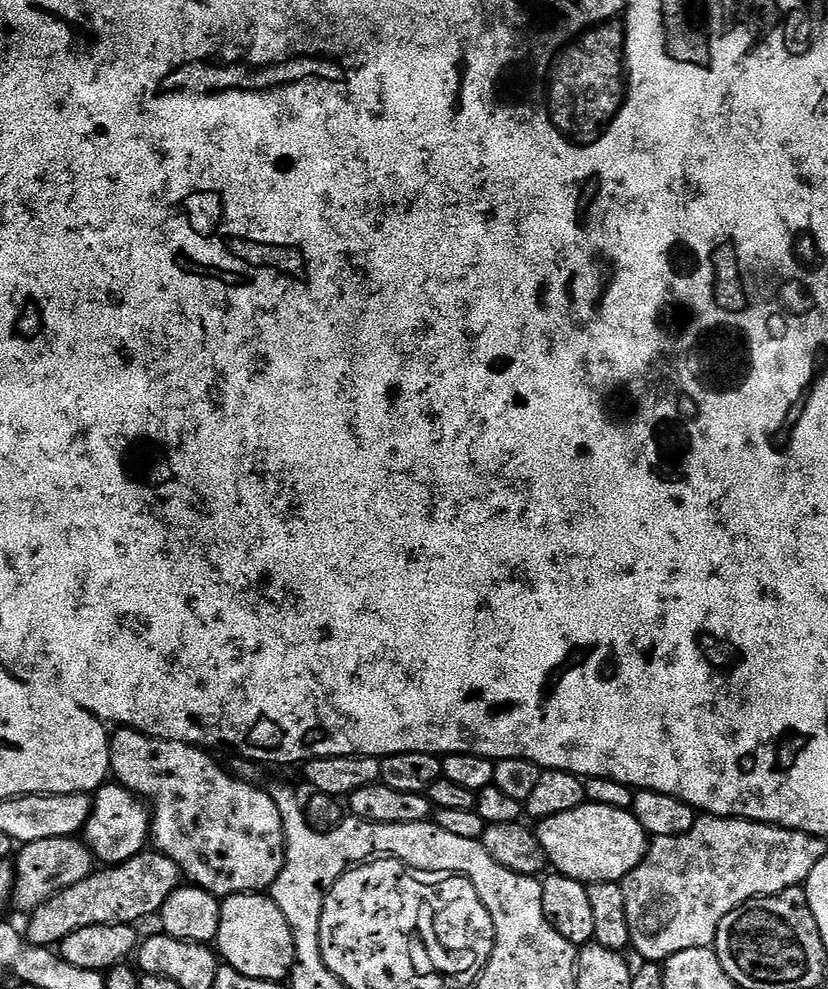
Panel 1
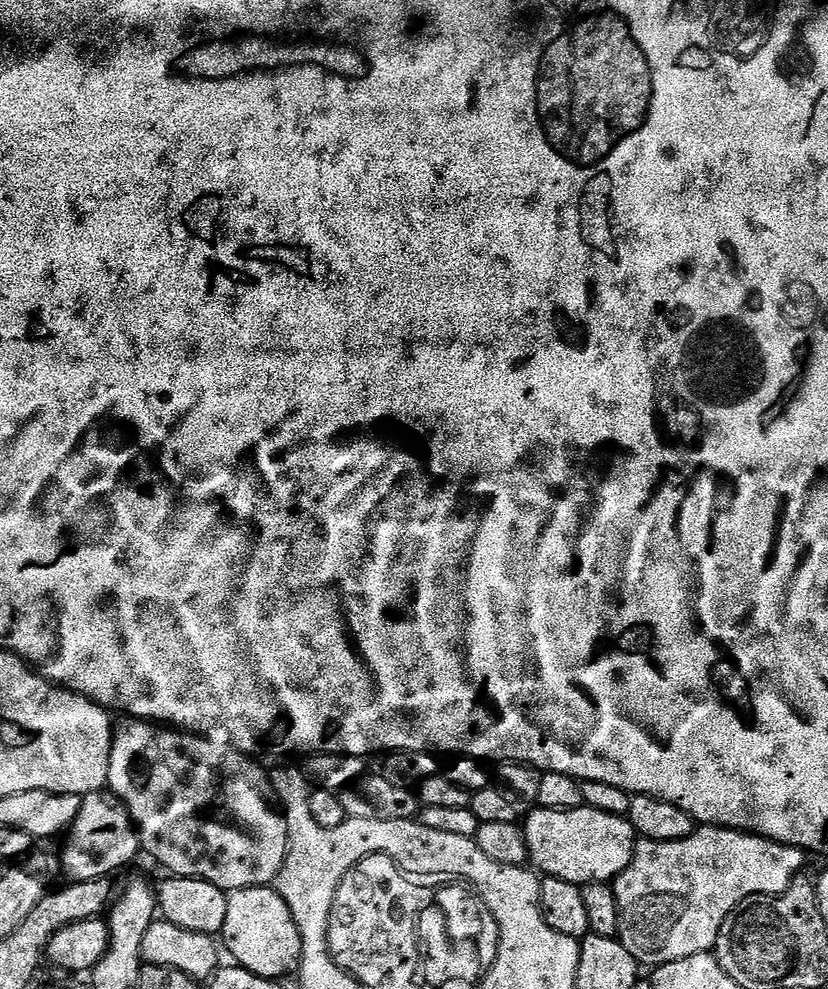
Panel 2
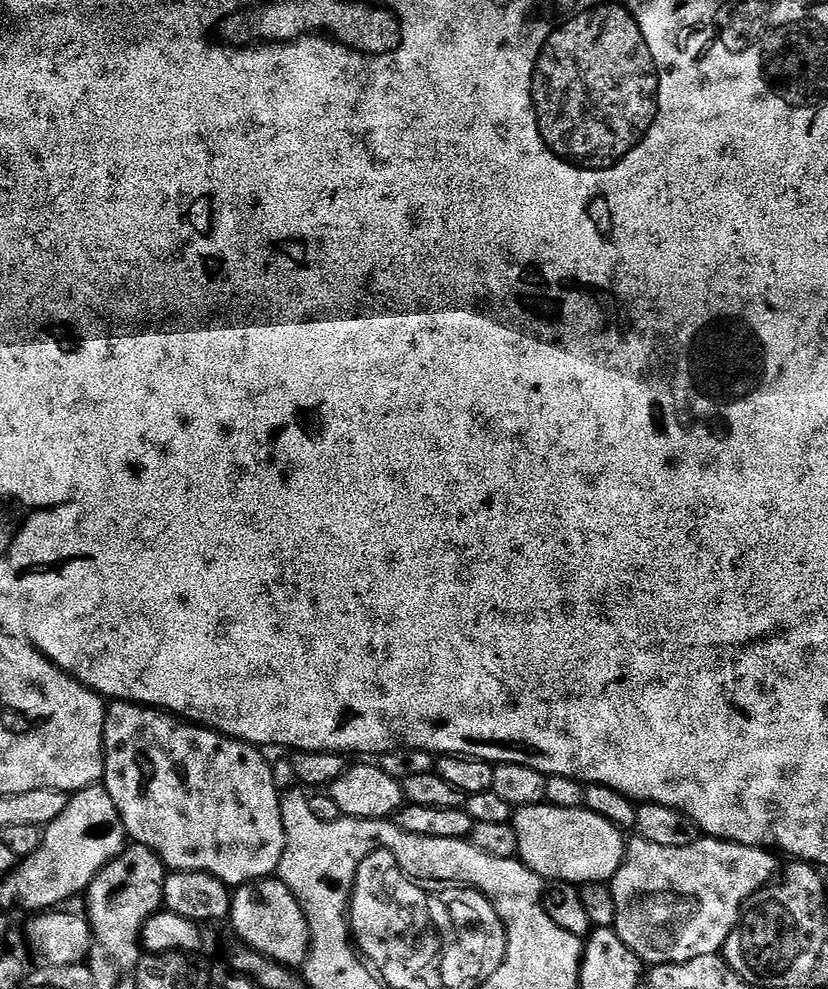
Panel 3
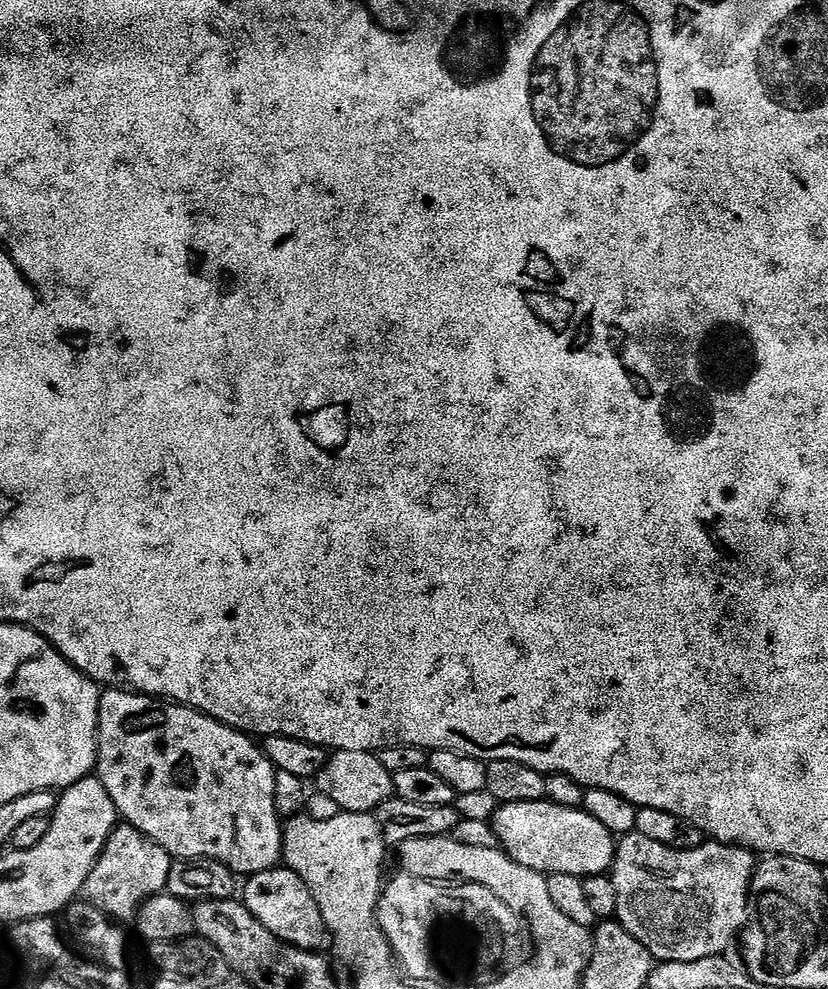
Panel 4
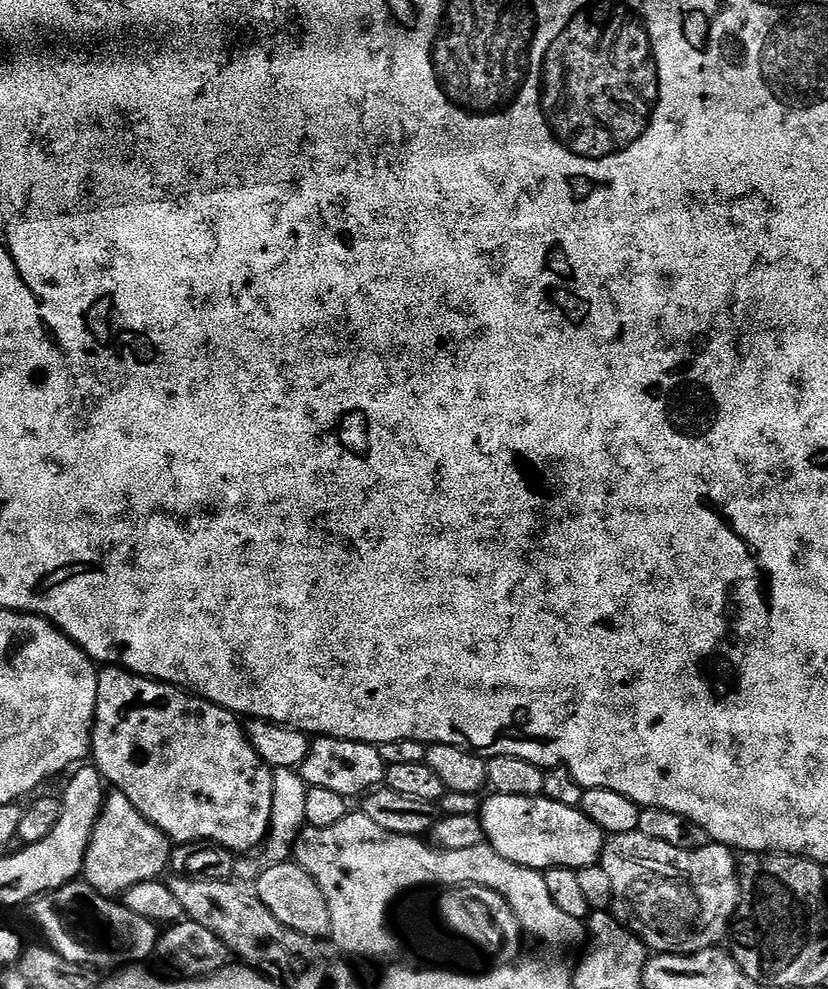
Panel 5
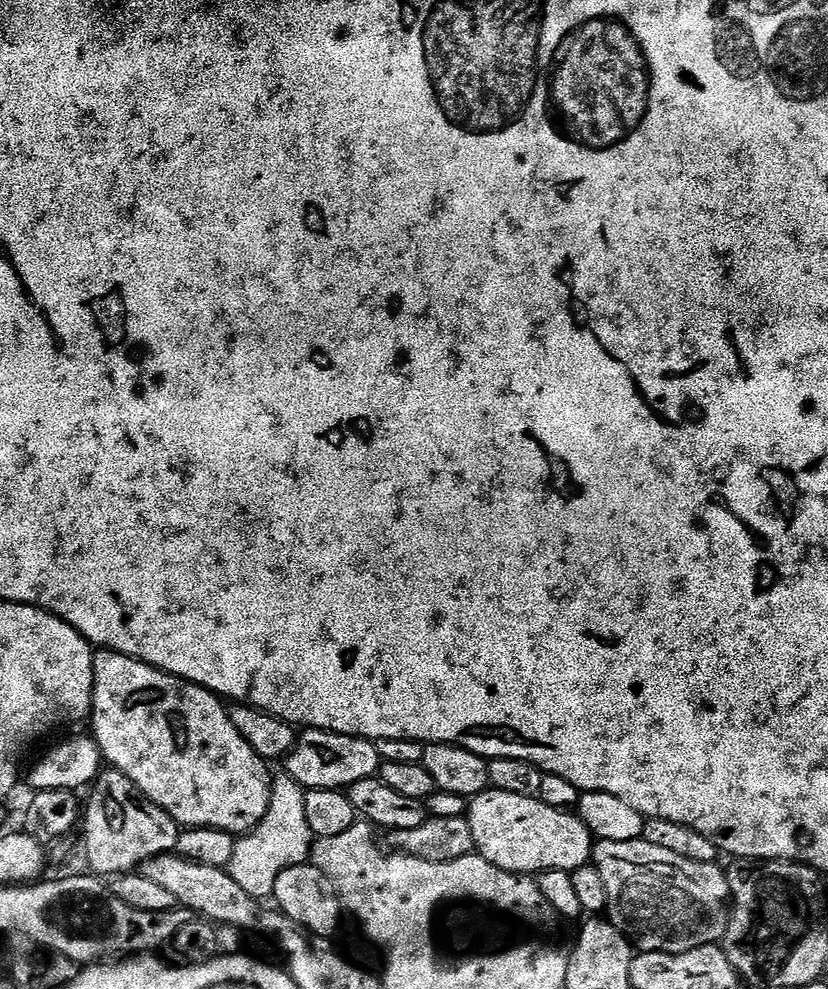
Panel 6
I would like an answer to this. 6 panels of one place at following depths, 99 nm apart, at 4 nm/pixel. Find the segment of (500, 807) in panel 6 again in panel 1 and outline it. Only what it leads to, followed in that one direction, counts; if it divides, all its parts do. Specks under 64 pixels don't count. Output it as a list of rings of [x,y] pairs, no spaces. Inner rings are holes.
[[[591,802],[566,810],[566,814],[554,814],[554,818],[539,821],[534,831],[538,842],[542,842],[542,850],[546,850],[549,865],[559,875],[587,885],[623,881],[644,861],[650,843],[648,833],[642,830],[631,810]]]

